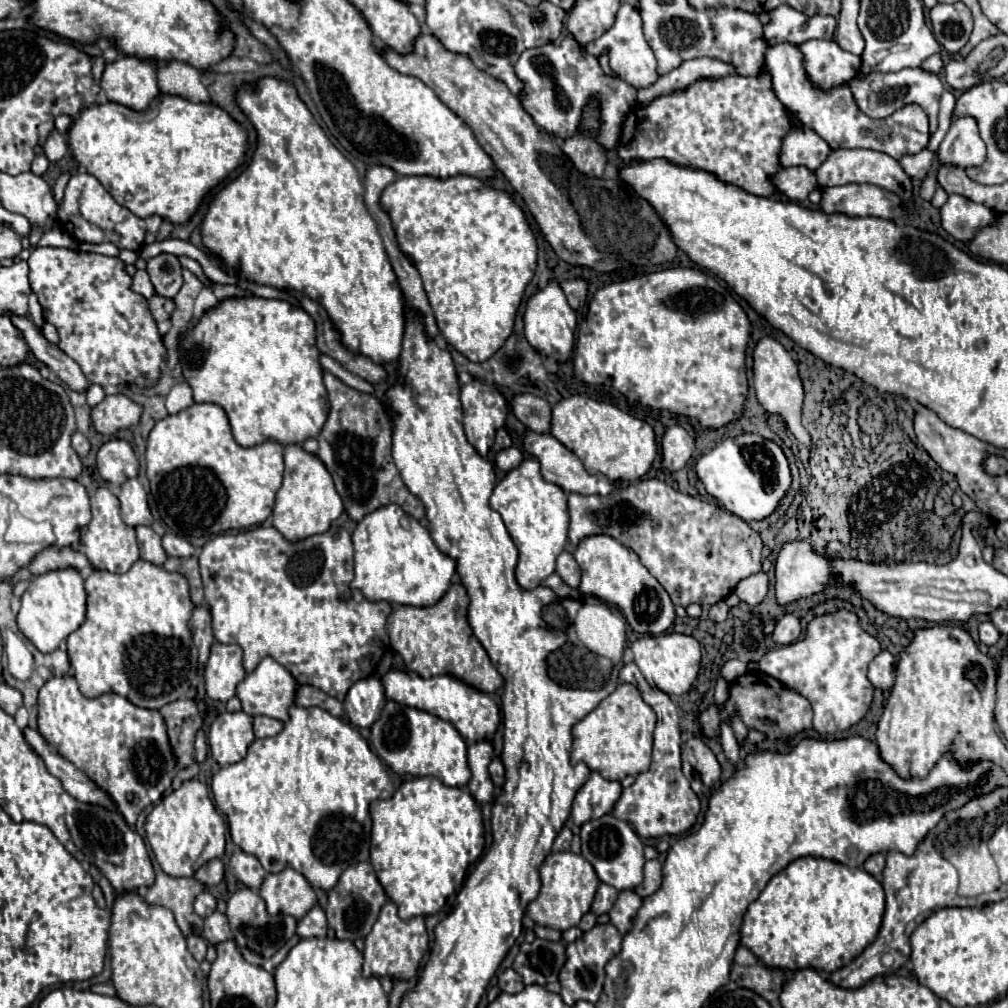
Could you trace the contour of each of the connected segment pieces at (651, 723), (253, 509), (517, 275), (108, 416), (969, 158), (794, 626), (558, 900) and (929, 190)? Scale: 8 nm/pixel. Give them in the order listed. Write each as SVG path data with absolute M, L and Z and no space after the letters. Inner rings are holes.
M620 684L594 712L574 726L572 758L586 762L590 770L598 770L608 780L622 780L624 776L638 776L646 772L652 760L652 734L656 726L656 712L644 702L634 684Z
M192 404L190 408L162 418L150 432L146 444L146 474L160 518L178 536L212 536L224 530L240 530L266 522L274 510L274 496L282 486L284 446L276 440L244 448L240 446L218 404Z
M468 174L452 178L400 176L384 190L380 204L392 218L402 252L422 276L442 336L468 360L488 360L512 334L518 306L536 270L536 238L522 208L508 192Z
M124 394L106 396L98 406L92 408L92 422L100 434L114 434L122 428L132 428L140 422L142 406Z
M960 116L954 120L940 144L938 158L942 164L954 164L960 168L978 166L986 160L986 144L980 138L978 124L972 116Z
M784 614L778 622L776 622L776 630L772 634L772 638L776 640L776 644L792 644L800 638L802 634L802 624L794 614Z
M572 852L548 854L544 864L540 866L540 880L542 880L542 888L538 898L528 904L528 916L540 926L556 928L556 930L568 930L572 926L578 926L582 916L590 912L596 890L600 886L594 866L586 858Z
M926 176L924 182L922 182L922 188L920 188L920 196L930 202L932 196L934 196L934 190L936 190L936 178L934 176Z

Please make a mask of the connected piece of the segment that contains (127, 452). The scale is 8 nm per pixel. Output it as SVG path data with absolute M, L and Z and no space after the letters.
M110 438L102 444L96 458L98 474L110 482L110 484L122 484L122 480L128 480L130 476L138 474L138 458L132 450L132 446L126 440Z

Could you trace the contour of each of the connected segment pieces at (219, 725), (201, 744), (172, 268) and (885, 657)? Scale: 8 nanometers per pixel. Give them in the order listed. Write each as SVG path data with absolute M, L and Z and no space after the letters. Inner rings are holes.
M224 712L216 716L208 732L208 744L214 762L228 766L246 756L246 748L254 740L250 720L252 718L244 712Z
M200 730L200 732L198 732L198 736L196 736L196 762L198 762L198 764L202 764L202 762L204 762L206 752L208 752L206 736L204 736L204 732Z
M158 254L148 260L146 270L158 296L174 298L182 288L182 266L174 254Z
M880 652L868 668L868 680L874 684L874 688L890 690L894 684L894 656L890 652Z

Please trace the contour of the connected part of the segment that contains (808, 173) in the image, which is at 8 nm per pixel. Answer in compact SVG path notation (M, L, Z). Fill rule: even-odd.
M804 166L796 168L782 168L772 176L772 186L776 192L784 194L790 200L806 200L808 194L818 188L816 176L812 170Z

